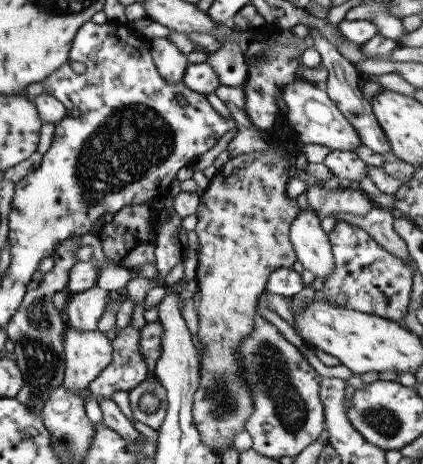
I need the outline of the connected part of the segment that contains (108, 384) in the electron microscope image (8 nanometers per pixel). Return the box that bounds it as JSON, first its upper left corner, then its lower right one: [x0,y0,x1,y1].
[87,327,148,398]

